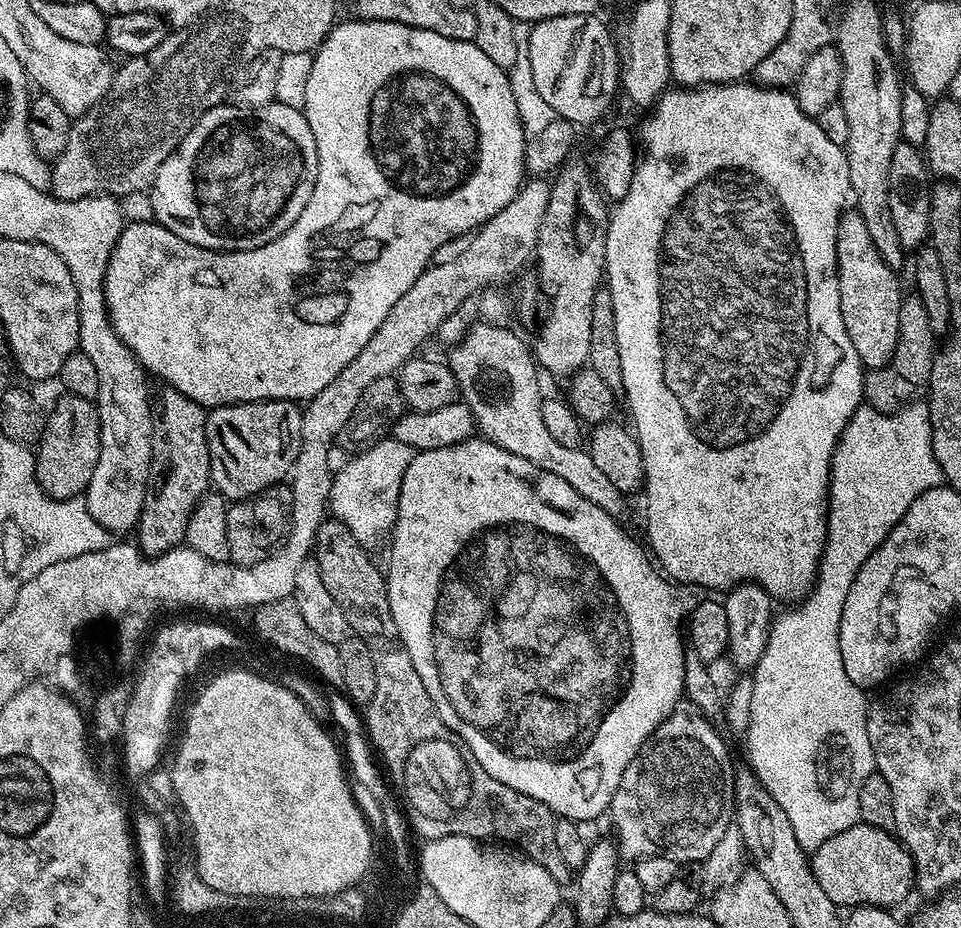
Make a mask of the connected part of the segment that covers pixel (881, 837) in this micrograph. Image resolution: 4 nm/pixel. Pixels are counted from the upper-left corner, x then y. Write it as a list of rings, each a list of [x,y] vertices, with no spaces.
[[[859,822],[850,826],[849,829],[843,830],[842,833],[828,838],[826,842],[822,843],[811,853],[810,863],[812,865],[812,873],[814,878],[818,878],[818,886],[822,886],[822,890],[826,890],[826,894],[830,897],[830,902],[834,902],[838,906],[871,906],[873,908],[886,908],[889,910],[895,909],[895,904],[900,904],[907,898],[911,892],[914,892],[914,885],[916,883],[916,867],[912,861],[912,855],[904,849],[904,845],[900,843],[899,839],[887,828],[875,828],[869,824]]]

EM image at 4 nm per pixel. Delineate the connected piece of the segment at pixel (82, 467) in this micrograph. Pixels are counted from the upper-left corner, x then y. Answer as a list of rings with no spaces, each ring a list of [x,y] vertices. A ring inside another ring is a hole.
[[[67,394],[61,397],[56,405],[51,405],[44,437],[35,449],[36,477],[47,496],[74,500],[87,493],[90,478],[94,478],[94,466],[98,466],[100,415],[91,400]]]

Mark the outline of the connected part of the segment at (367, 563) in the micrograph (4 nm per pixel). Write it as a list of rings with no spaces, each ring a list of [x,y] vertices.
[[[325,518],[316,535],[314,559],[330,590],[334,602],[342,606],[342,614],[350,618],[350,628],[355,635],[365,638],[372,636],[392,636],[392,618],[390,616],[390,598],[385,573],[371,560],[369,549],[359,544],[351,534],[350,527],[335,518]]]

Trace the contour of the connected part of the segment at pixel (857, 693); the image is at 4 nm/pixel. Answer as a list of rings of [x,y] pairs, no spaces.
[[[927,403],[907,404],[899,412],[879,412],[873,408],[861,406],[842,430],[840,440],[832,455],[832,478],[828,481],[828,533],[824,543],[824,553],[820,559],[820,569],[816,571],[816,581],[812,583],[811,590],[803,600],[789,607],[792,608],[789,612],[784,612],[781,616],[779,613],[773,619],[772,627],[768,630],[766,650],[762,650],[762,658],[757,662],[750,676],[754,686],[754,698],[750,698],[750,726],[746,733],[749,760],[747,763],[758,779],[764,776],[764,772],[768,772],[768,768],[772,768],[772,776],[776,776],[776,752],[820,752],[820,756],[844,756],[844,768],[856,768],[856,780],[852,780],[852,784],[862,784],[874,771],[876,763],[874,754],[870,750],[870,734],[866,730],[870,700],[869,697],[864,697],[867,696],[865,689],[854,686],[854,682],[846,678],[846,666],[842,666],[842,650],[838,646],[838,630],[842,626],[842,606],[846,602],[846,594],[850,594],[850,585],[853,584],[854,578],[858,578],[858,570],[862,570],[866,558],[870,558],[870,554],[874,554],[874,550],[882,546],[882,542],[888,537],[893,526],[904,517],[906,510],[910,510],[910,502],[914,502],[914,498],[918,498],[926,490],[941,487],[944,483],[944,475],[934,458],[932,449],[932,431]]]

